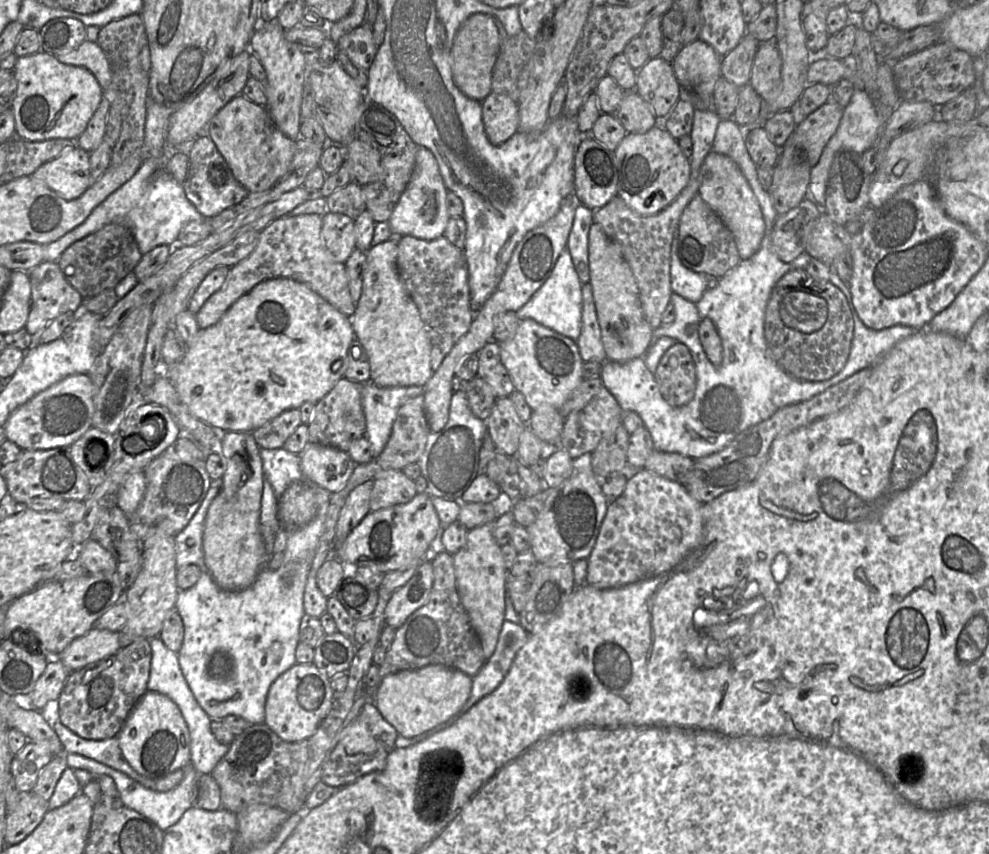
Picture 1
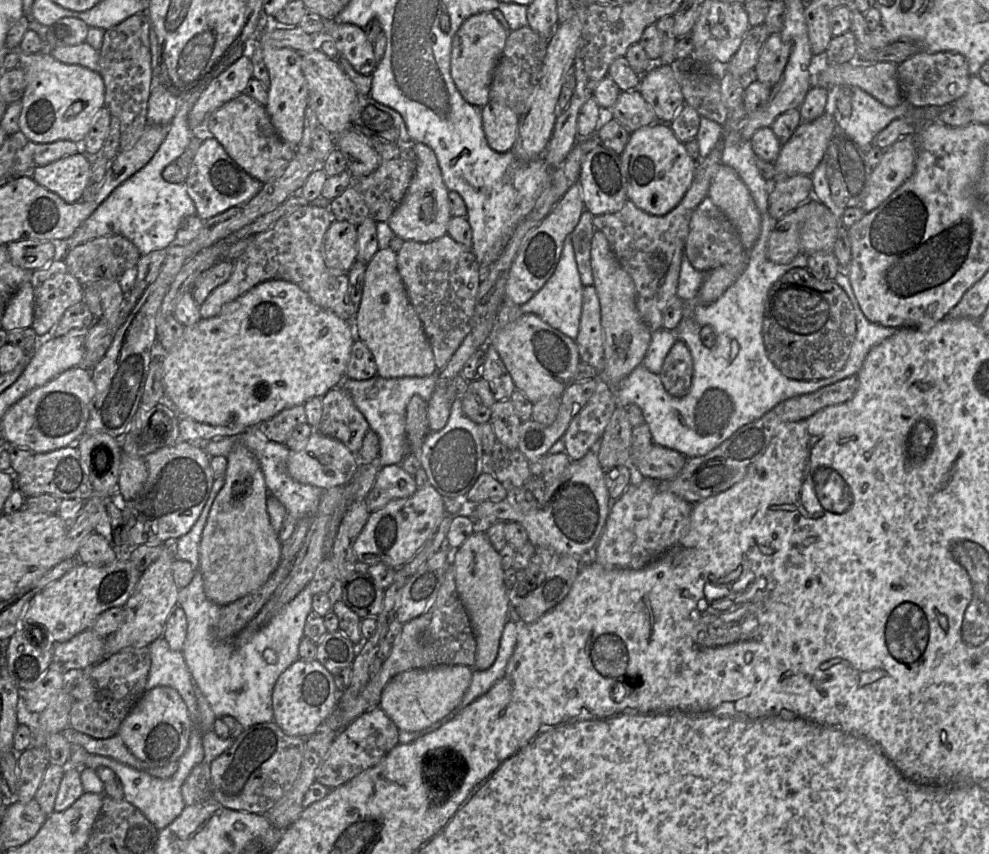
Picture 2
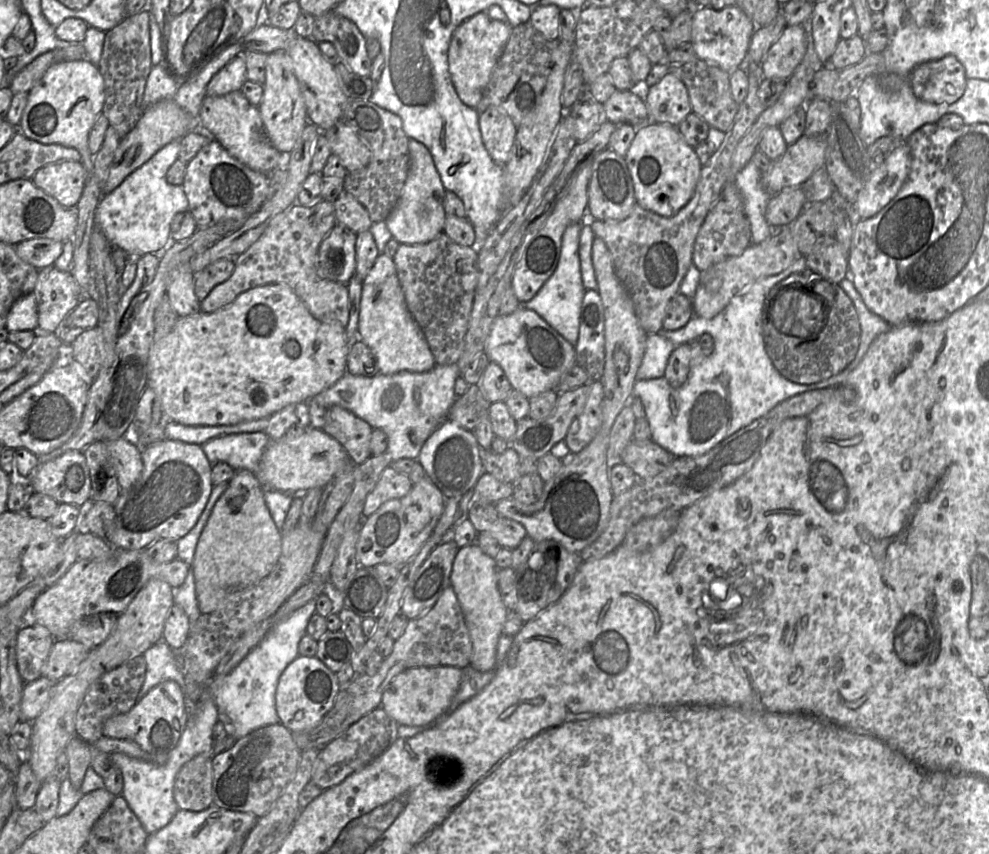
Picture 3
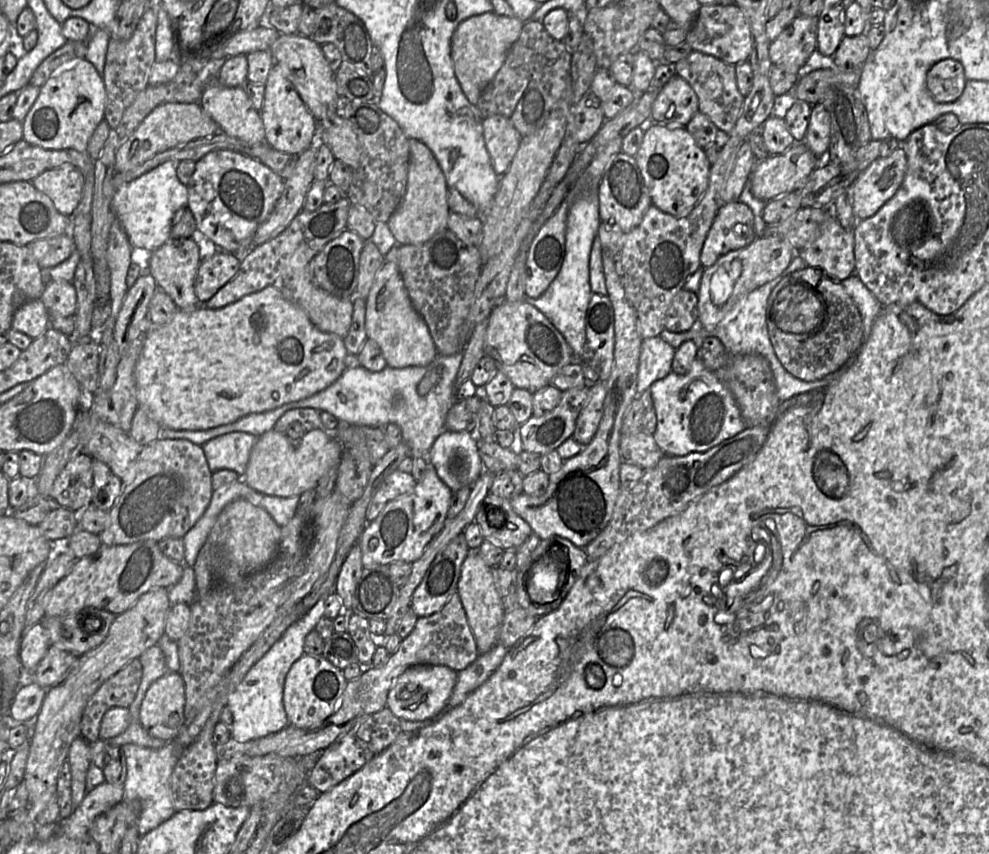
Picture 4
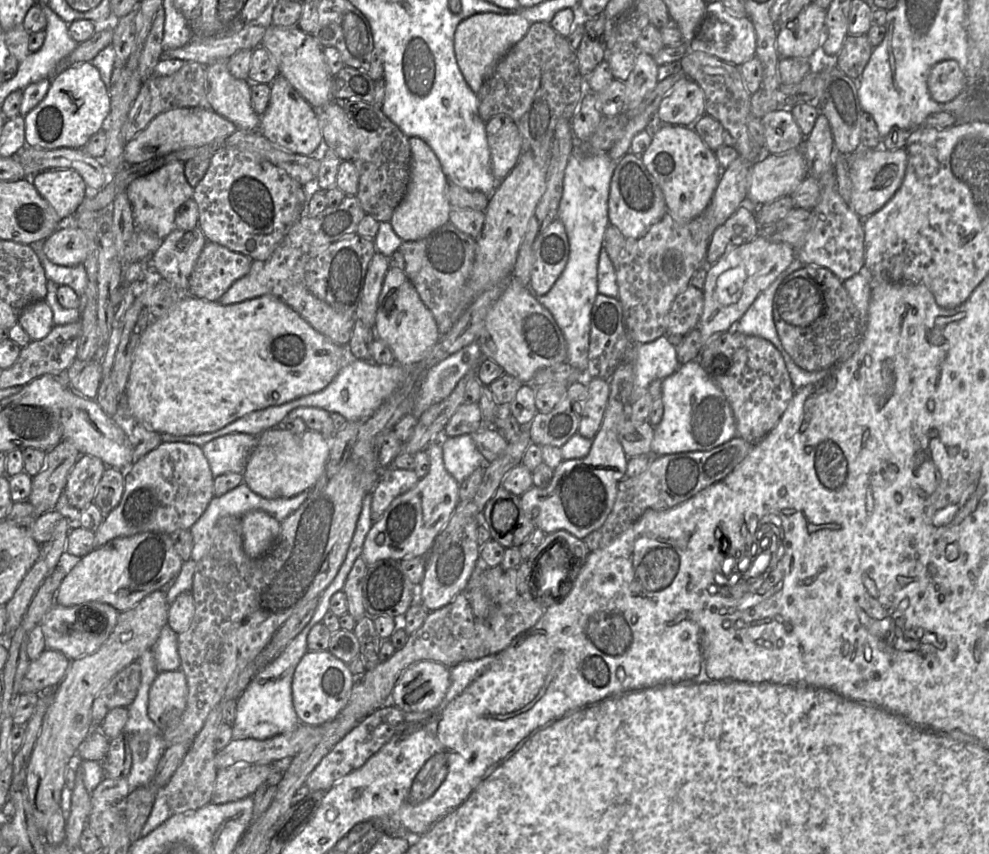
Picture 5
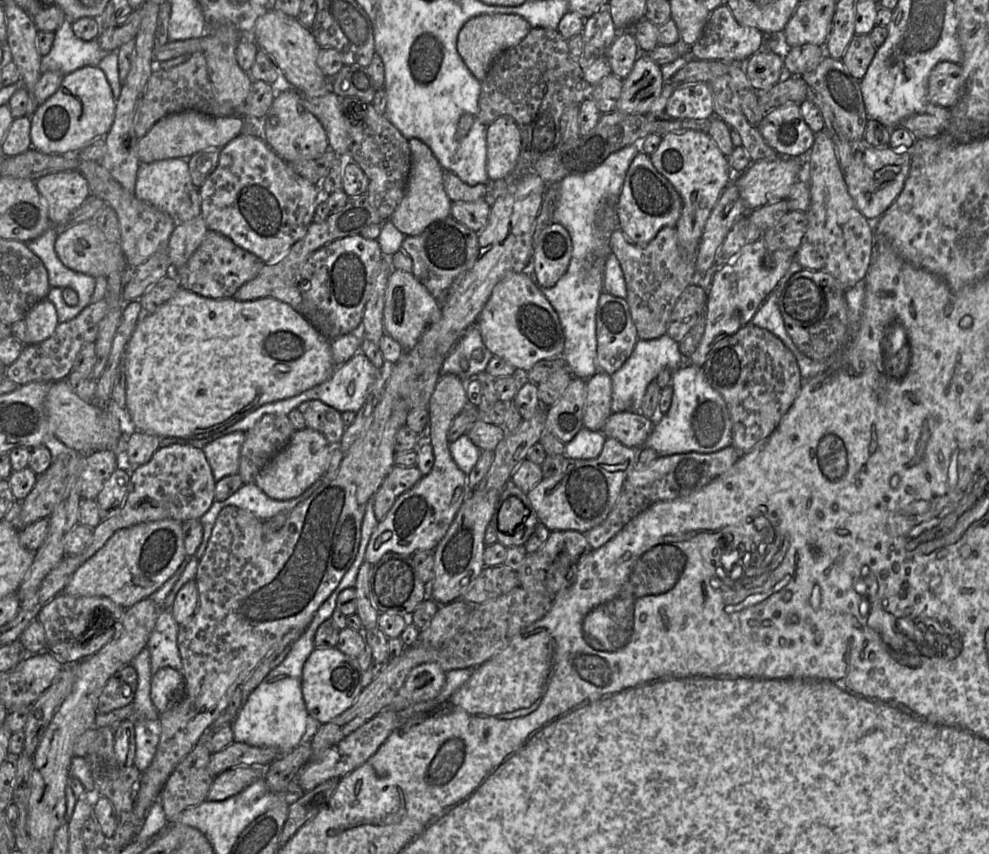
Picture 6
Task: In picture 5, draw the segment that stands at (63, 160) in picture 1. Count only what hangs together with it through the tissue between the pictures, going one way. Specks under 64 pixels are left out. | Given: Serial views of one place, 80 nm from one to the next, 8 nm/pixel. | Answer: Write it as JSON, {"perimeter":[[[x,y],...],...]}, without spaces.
{"perimeter":[[[50,169],[43,171],[31,178],[37,191],[54,208],[63,224],[74,218],[74,214],[90,193],[82,176],[74,169]]]}

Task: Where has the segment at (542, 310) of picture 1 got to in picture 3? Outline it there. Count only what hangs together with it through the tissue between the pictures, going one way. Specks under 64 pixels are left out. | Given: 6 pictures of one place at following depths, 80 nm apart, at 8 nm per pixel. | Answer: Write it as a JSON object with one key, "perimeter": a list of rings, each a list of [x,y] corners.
{"perimeter":[[[582,223],[570,224],[563,236],[561,255],[556,270],[531,300],[521,303],[522,307],[539,314],[552,328],[574,347],[579,337],[581,307],[586,289],[584,288],[579,258],[579,239]]]}

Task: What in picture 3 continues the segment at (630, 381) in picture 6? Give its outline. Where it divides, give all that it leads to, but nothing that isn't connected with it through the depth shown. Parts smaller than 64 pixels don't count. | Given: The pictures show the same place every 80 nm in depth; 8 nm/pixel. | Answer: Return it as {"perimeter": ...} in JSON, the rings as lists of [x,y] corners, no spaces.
{"perimeter":[[[660,333],[648,334],[636,380],[664,377],[668,359],[676,346]]]}

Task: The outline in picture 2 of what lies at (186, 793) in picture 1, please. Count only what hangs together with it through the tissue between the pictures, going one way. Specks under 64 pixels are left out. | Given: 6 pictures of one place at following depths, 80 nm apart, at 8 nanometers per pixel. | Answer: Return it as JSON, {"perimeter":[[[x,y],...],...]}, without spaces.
{"perimeter":[[[194,681],[193,688],[196,694],[198,706],[197,721],[193,724],[188,748],[178,760],[178,769],[171,777],[157,778],[149,774],[147,771],[138,770],[129,765],[120,763],[112,758],[96,754],[90,754],[85,759],[85,767],[90,767],[96,770],[100,766],[105,766],[113,770],[123,786],[123,798],[138,808],[157,830],[161,830],[172,823],[185,808],[186,804],[184,803],[181,792],[182,785],[190,774],[191,770],[197,764],[203,761],[204,749],[202,738],[204,733],[213,730],[214,721],[217,719],[209,705],[209,702],[199,690]]]}

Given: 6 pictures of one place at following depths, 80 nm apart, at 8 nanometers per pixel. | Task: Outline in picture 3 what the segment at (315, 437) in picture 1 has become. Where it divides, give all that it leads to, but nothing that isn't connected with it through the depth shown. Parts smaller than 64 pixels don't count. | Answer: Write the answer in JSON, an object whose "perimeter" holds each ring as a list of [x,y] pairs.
{"perimeter":[[[340,406],[327,409],[322,429],[344,447],[357,465],[372,457],[370,440],[373,428],[366,421]]]}

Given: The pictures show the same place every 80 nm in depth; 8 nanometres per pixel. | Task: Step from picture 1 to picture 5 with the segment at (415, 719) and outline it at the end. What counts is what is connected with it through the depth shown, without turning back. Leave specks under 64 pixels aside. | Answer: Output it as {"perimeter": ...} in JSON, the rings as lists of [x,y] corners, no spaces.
{"perimeter":[[[434,661],[409,666],[398,678],[391,703],[403,712],[434,711],[450,687],[450,668]]]}

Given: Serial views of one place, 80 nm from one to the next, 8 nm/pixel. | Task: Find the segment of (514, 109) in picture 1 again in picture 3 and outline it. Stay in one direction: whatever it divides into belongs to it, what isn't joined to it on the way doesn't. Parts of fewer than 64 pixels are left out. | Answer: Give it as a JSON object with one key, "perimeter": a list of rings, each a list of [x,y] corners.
{"perimeter":[[[490,106],[479,114],[479,126],[485,148],[493,161],[505,167],[517,135],[518,126],[501,108]]]}

